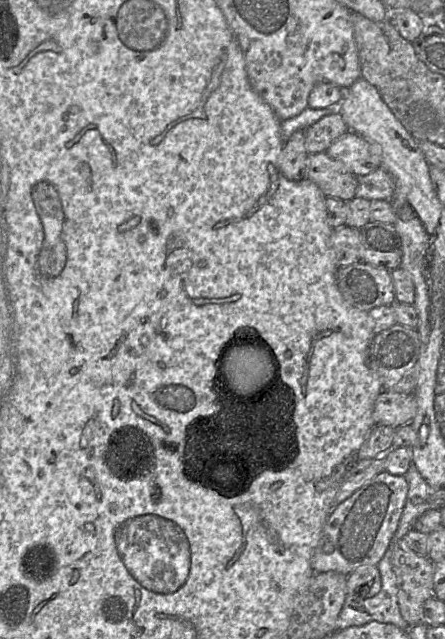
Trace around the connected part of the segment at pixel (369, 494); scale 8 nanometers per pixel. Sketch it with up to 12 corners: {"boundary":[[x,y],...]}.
{"boundary":[[383,471],[329,514],[314,572],[377,565],[404,476]]}

